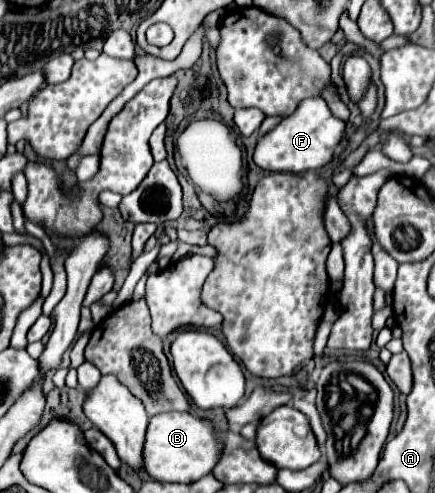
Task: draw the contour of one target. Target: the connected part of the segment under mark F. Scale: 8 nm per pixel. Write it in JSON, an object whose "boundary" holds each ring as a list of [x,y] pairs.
{"boundary":[[[310,97],[298,103],[296,111],[284,117],[270,133],[258,137],[254,163],[262,169],[270,171],[288,171],[288,173],[302,173],[308,169],[318,169],[332,159],[334,147],[344,137],[344,121],[334,117],[322,97]]]}

